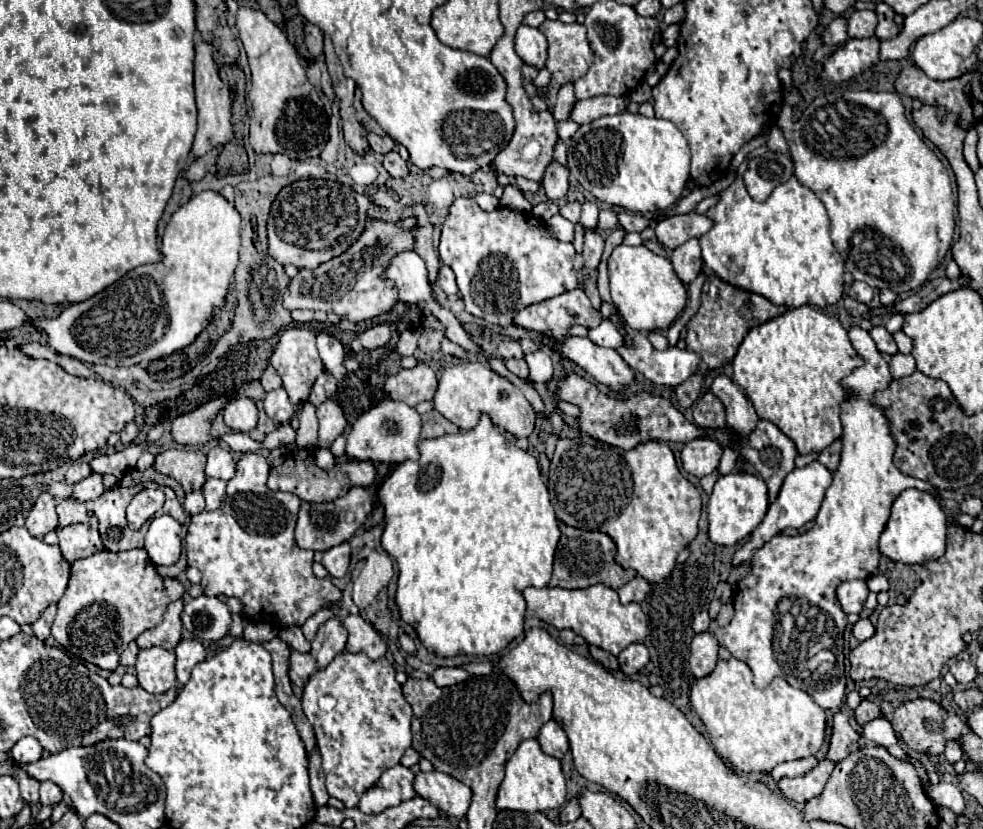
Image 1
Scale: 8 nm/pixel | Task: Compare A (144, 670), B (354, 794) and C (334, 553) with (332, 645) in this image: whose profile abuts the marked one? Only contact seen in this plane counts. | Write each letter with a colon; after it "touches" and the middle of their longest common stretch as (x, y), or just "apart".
A: apart
B: touches (332, 660)
C: apart

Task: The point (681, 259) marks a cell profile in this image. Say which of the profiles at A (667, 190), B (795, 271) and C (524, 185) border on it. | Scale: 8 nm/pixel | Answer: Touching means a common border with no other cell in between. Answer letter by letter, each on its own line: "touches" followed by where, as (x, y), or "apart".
A: apart
B: touches (700, 251)
C: apart

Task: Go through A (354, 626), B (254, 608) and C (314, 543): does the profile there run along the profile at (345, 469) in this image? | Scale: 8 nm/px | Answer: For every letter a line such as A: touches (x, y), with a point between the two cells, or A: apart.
A: apart
B: touches (277, 490)
C: touches (337, 497)

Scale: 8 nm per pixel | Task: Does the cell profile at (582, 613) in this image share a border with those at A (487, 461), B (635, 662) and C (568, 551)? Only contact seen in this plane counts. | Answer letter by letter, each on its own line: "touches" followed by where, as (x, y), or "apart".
A: touches (524, 596)
B: touches (628, 646)
C: touches (583, 588)

